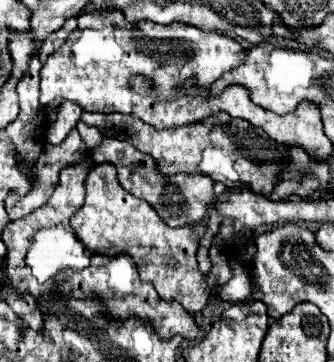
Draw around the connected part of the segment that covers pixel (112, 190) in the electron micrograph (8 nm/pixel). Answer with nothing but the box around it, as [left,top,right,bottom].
[70,163,230,313]

